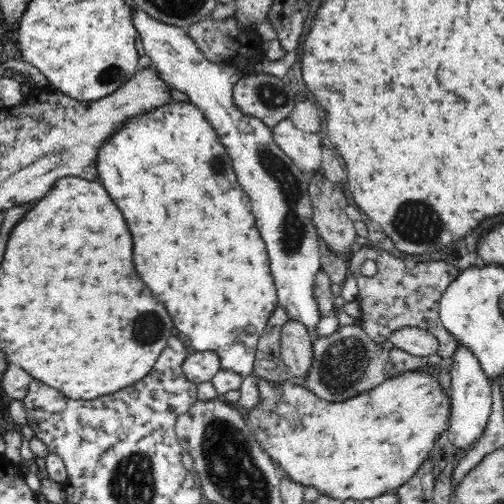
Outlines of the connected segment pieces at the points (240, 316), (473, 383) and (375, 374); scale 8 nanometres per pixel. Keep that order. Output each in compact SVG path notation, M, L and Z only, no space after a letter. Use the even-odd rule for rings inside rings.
M170 100L143 113L128 117L127 121L124 121L111 134L111 137L108 137L107 141L100 145L95 165L98 176L100 176L102 184L106 186L110 198L116 202L116 206L122 210L122 214L124 214L124 218L128 222L132 242L134 242L134 264L136 264L138 274L150 286L156 300L162 302L168 308L168 312L170 312L170 316L174 320L174 326L188 338L188 342L190 342L189 350L192 352L212 350L220 355L222 369L234 370L242 376L253 372L257 344L267 325L267 320L279 303L277 287L271 274L265 243L258 228L254 226L254 216L252 216L252 210L250 210L250 204L248 204L248 196L242 190L242 186L238 184L238 180L236 180L232 157L228 155L228 151L220 141L214 125L208 121L208 117L204 116L204 111L192 101Z
M459 345L452 355L450 371L450 405L452 405L452 414L450 414L448 432L451 436L452 444L456 445L458 456L460 456L482 434L486 421L489 419L492 408L491 382L488 379L488 375L484 373L484 368L480 365L480 361L478 361L474 351L466 346Z
M358 323L340 325L332 334L318 336L314 339L313 350L312 366L300 383L322 400L340 402L370 390L387 379L384 366L391 359L390 353L369 338Z

